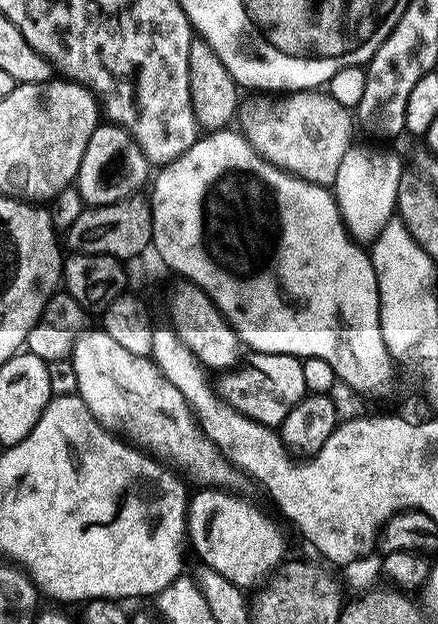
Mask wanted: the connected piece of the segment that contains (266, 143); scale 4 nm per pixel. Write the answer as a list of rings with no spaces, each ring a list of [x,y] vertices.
[[[296,90],[284,94],[281,100],[267,100],[260,94],[257,100],[241,103],[238,124],[242,135],[264,159],[301,180],[332,186],[341,165],[342,156],[354,144],[354,116],[324,90]]]

